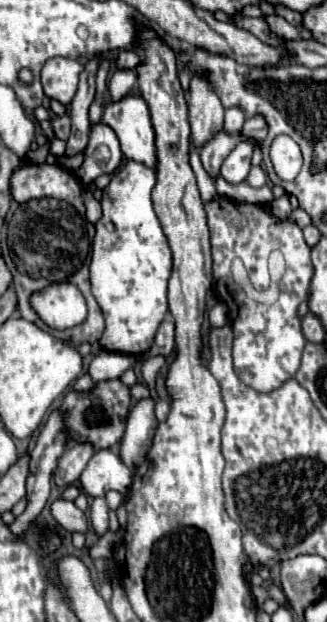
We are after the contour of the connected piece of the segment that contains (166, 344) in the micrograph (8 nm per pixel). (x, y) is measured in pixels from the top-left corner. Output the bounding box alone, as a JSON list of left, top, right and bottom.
[142,319,176,357]

